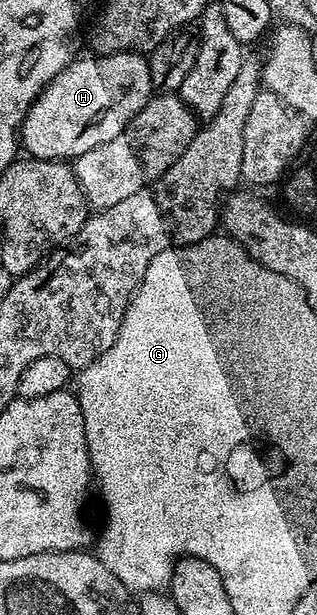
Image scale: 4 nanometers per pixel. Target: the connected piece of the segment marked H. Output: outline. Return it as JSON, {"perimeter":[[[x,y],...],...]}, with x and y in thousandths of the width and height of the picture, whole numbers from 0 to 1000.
{"perimeter":[[[338,86],[328,89],[246,91],[151,141],[120,154],[104,172],[82,180],[60,211],[60,229],[95,257],[123,262],[205,262],[287,246],[325,233],[350,233],[375,213],[388,213],[426,193],[426,187],[486,156],[489,140],[476,135],[476,109],[467,91],[438,86]]]}

